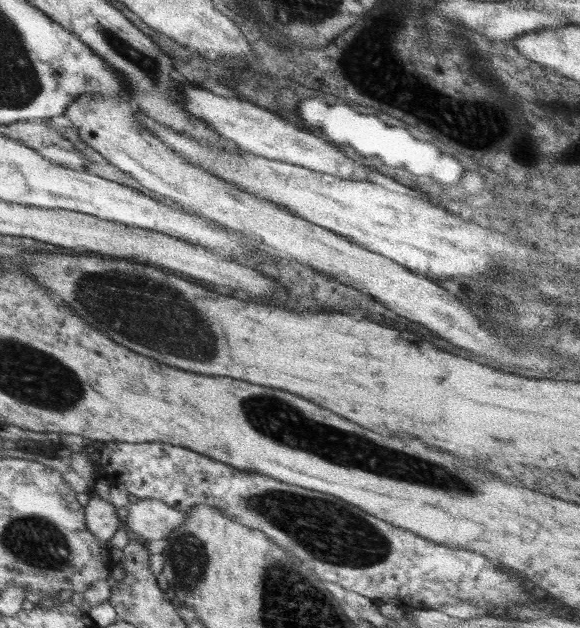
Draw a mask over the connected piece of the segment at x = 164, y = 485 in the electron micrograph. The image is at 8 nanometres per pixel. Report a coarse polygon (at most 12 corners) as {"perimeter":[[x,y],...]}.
{"perimeter":[[163,442],[97,473],[217,508],[312,574],[398,606],[528,600],[484,556]]}

